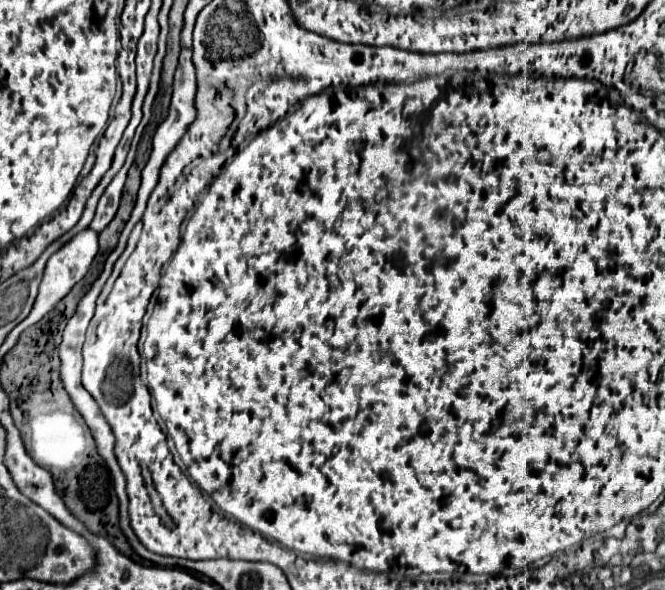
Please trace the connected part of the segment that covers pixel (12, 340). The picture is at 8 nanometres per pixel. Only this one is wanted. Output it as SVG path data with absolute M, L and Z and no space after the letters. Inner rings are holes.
M86 228L84 232L76 234L68 244L64 244L58 252L54 252L54 254L48 258L48 264L46 264L46 270L44 270L44 278L42 278L42 282L40 282L40 292L38 292L38 296L36 296L34 308L32 308L32 312L28 314L28 318L22 320L22 322L8 334L8 338L6 338L6 342L4 342L4 354L6 354L10 348L14 348L14 344L18 342L18 336L20 336L26 328L34 326L34 324L40 322L50 310L54 310L54 306L72 290L72 286L74 286L76 282L80 282L80 280L88 274L88 268L90 268L90 264L92 264L92 260L94 260L96 254L98 254L98 234L92 232L90 228Z

